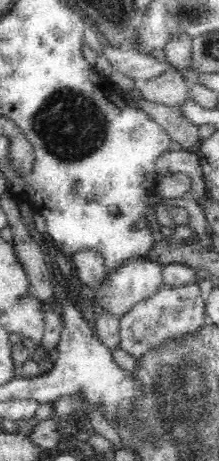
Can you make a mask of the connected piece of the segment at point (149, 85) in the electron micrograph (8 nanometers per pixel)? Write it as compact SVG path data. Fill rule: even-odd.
M172 72L144 80L139 84L142 97L160 105L181 107L189 96L192 85L186 79Z

